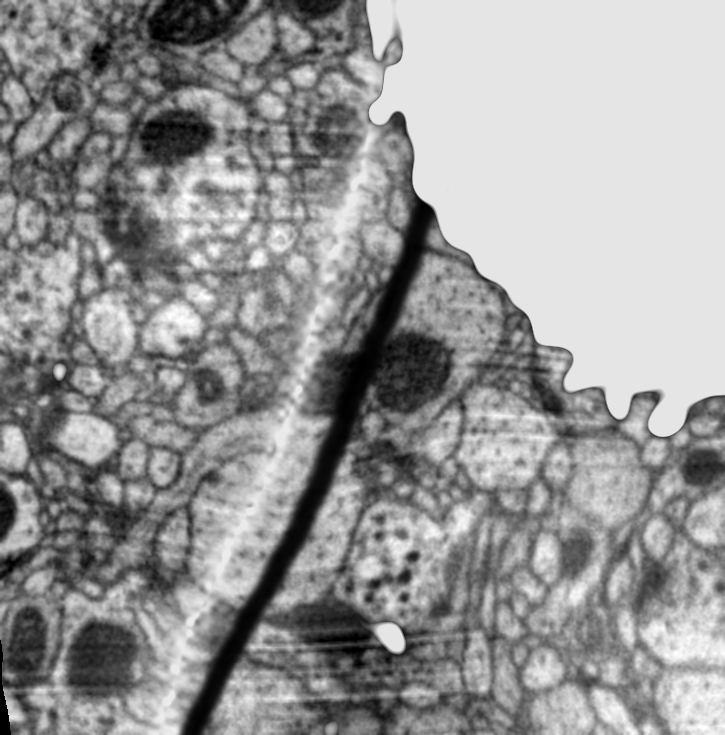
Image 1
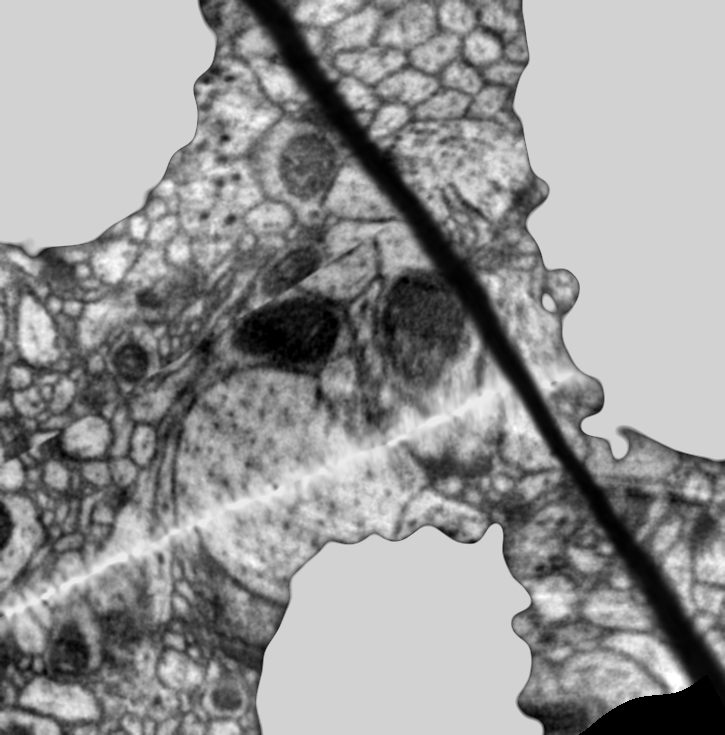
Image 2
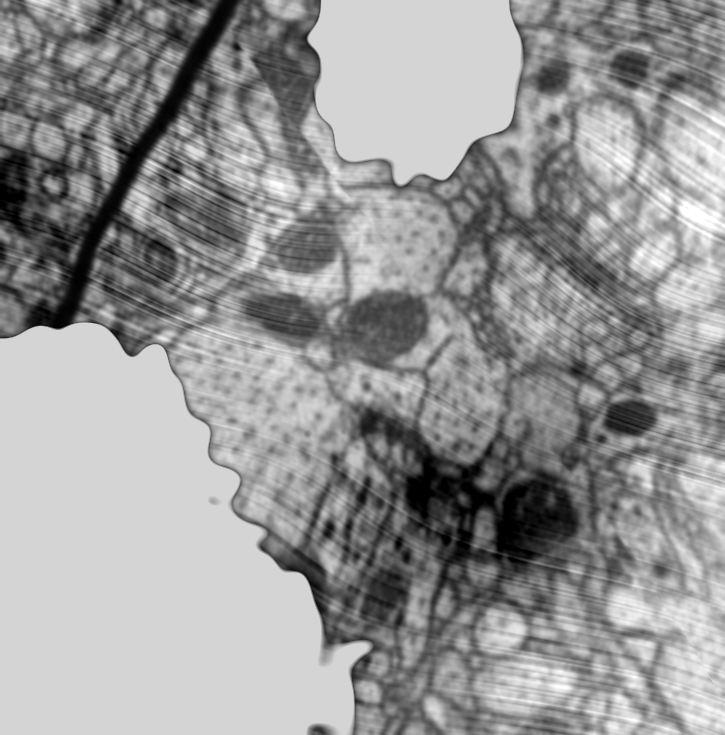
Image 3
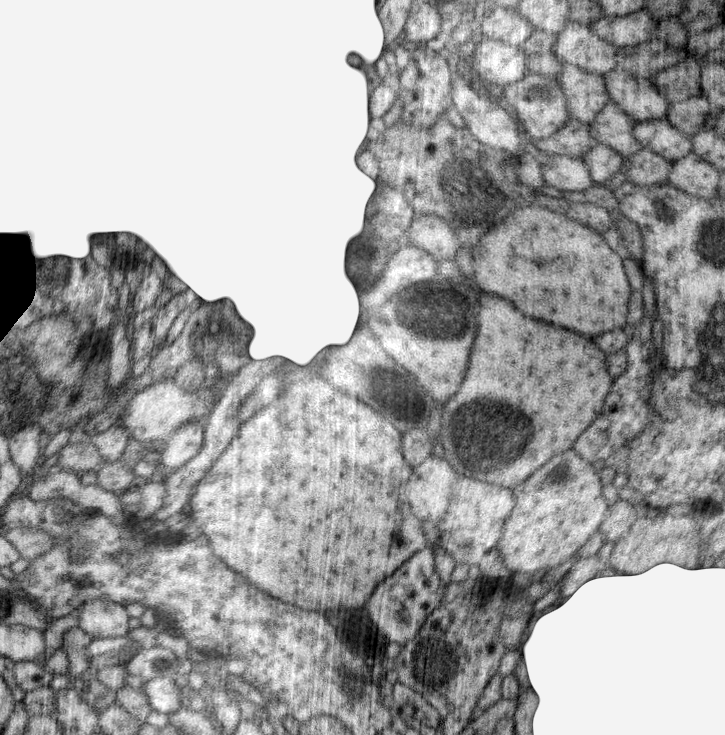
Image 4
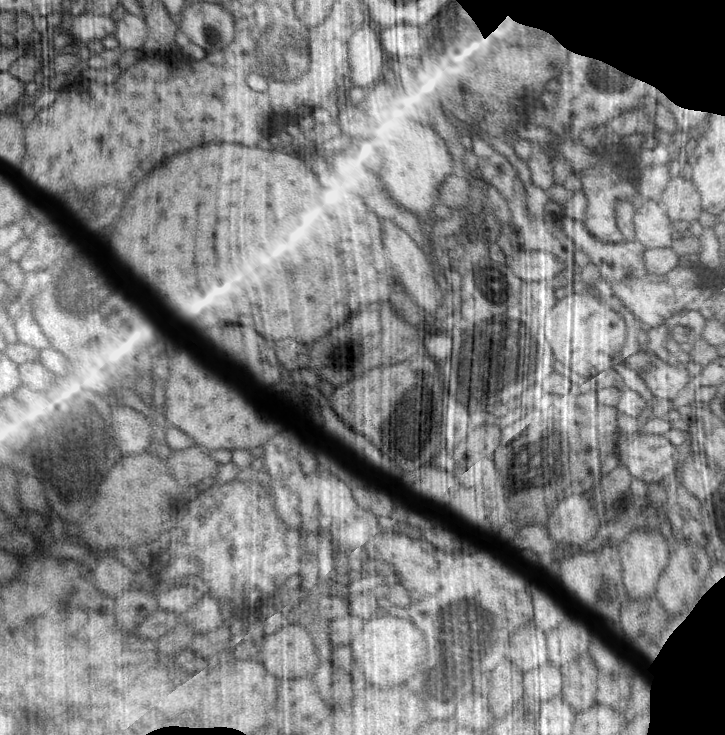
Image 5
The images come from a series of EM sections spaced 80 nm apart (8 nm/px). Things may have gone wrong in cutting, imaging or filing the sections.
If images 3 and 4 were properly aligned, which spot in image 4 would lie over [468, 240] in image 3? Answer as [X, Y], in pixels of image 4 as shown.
[615, 399]

